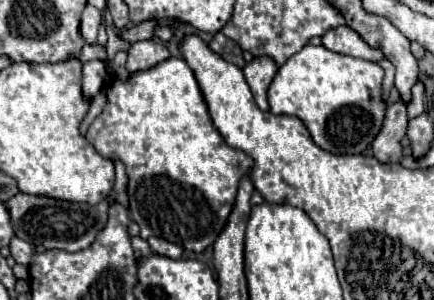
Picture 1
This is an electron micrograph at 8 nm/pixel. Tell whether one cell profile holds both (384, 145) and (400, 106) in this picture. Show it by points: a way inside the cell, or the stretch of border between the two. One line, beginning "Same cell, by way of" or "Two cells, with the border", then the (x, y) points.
Same cell, by way of (400, 122)

